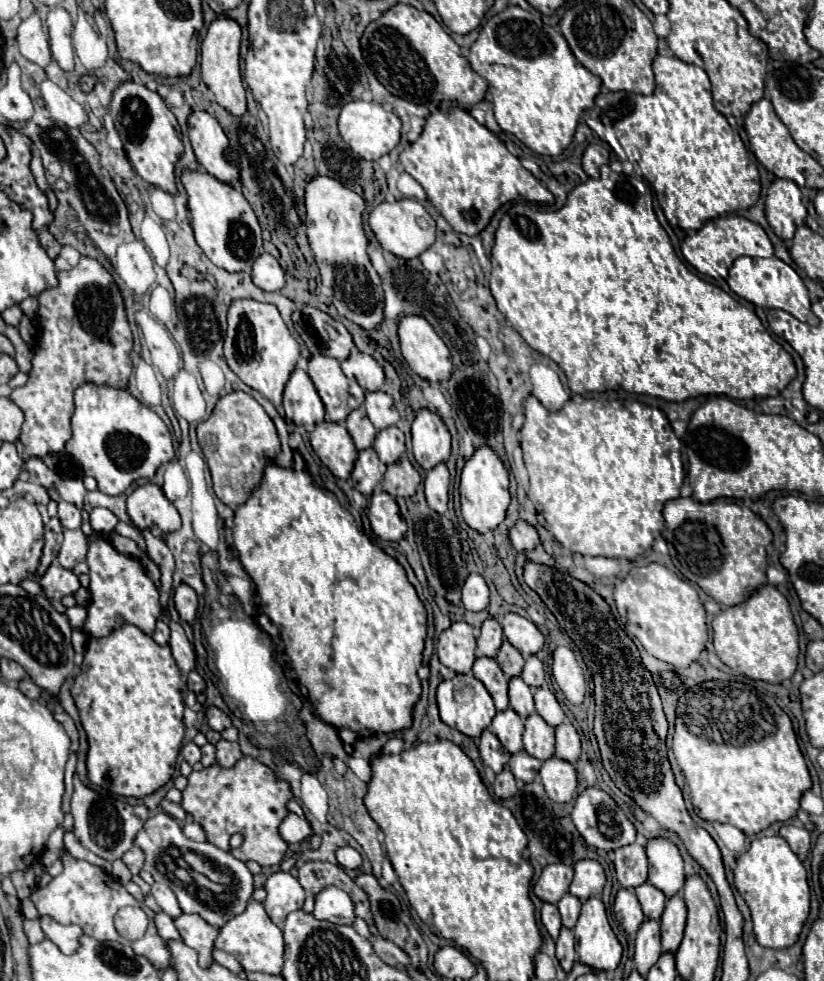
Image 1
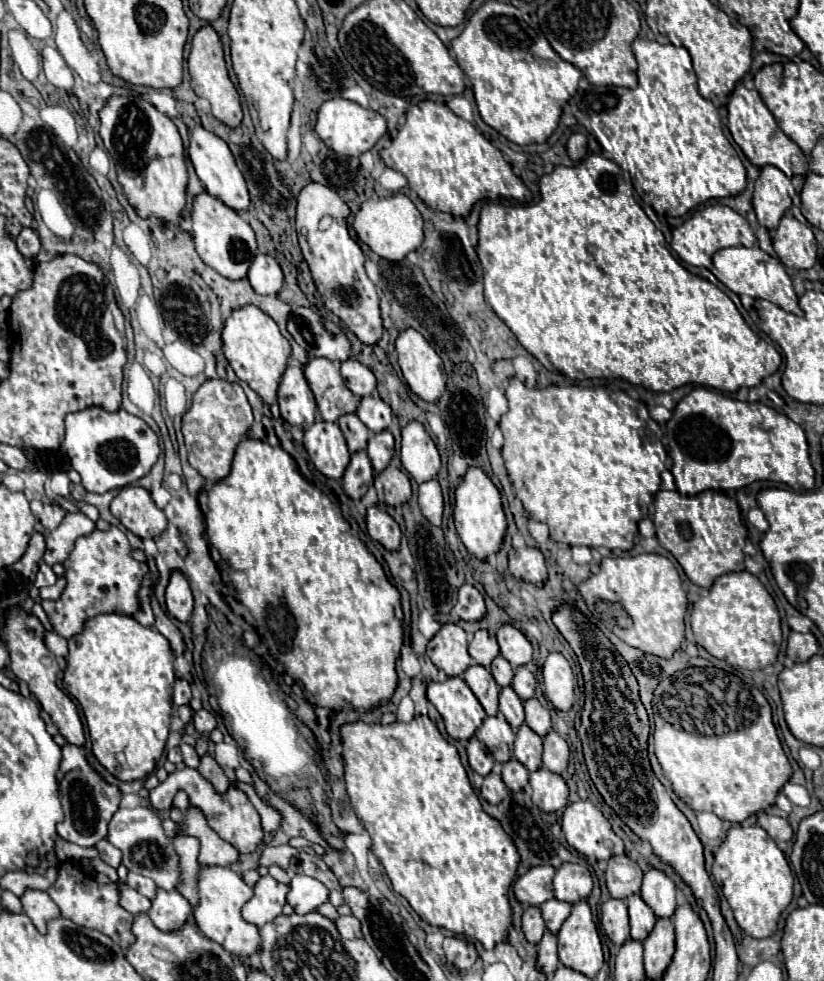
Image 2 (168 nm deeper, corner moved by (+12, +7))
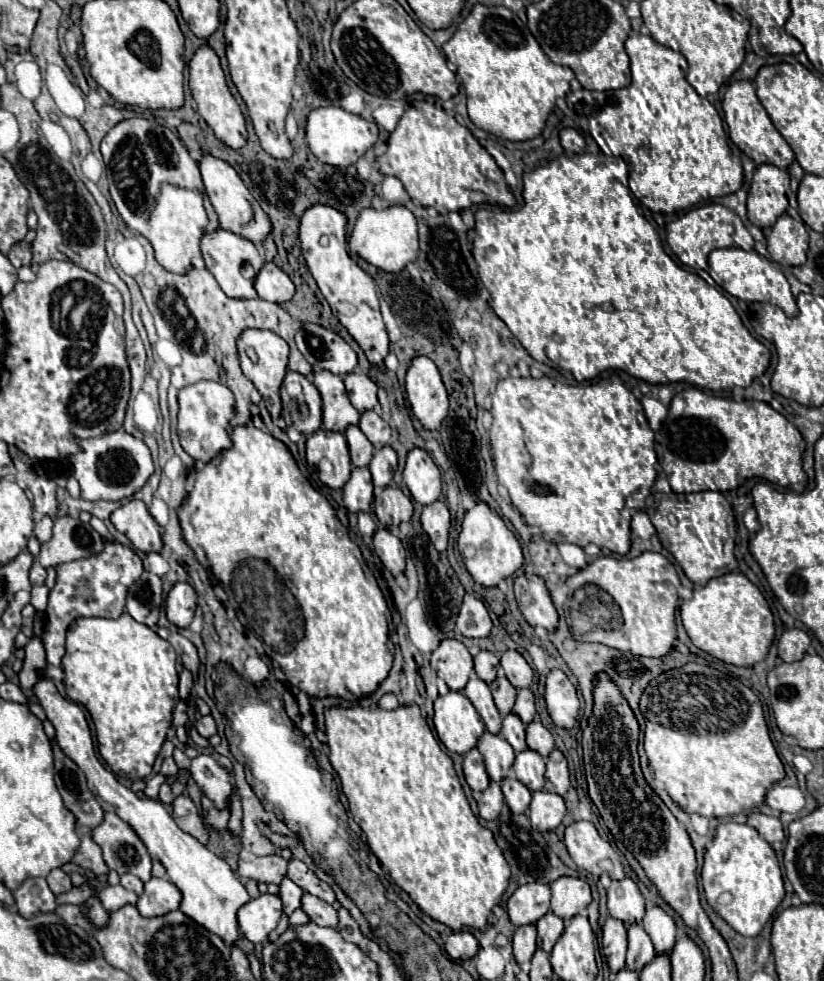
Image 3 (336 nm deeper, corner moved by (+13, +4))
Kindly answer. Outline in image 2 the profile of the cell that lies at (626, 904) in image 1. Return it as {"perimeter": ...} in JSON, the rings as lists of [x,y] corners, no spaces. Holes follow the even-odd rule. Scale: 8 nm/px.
{"perimeter":[[[610,898],[602,904],[602,912],[600,912],[600,924],[604,928],[604,932],[608,934],[608,938],[614,944],[624,944],[630,938],[630,930],[628,930],[628,908],[624,906],[624,900],[618,898]]]}

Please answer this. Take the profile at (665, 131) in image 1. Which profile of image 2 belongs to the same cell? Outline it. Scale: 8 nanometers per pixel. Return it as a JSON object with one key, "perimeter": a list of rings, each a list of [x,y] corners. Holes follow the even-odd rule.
{"perimeter":[[[636,38],[632,50],[638,60],[638,86],[634,90],[594,90],[594,86],[588,86],[584,100],[592,110],[592,122],[585,123],[587,112],[573,106],[572,101],[578,123],[584,123],[605,153],[622,170],[630,172],[643,202],[659,214],[686,216],[712,198],[740,194],[746,188],[746,168],[724,136],[716,106],[698,92],[698,78],[688,50],[644,38]]]}

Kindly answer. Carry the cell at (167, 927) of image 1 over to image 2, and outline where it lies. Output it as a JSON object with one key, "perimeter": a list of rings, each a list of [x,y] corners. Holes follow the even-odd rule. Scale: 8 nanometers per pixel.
{"perimeter":[[[118,884],[120,888],[120,906],[124,906],[130,914],[148,914],[148,906],[152,906],[152,902],[138,894],[134,888],[126,886],[126,884]]]}

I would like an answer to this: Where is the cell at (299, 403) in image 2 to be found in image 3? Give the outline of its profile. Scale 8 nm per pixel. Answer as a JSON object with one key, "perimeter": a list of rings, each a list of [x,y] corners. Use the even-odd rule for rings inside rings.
{"perimeter":[[[287,371],[281,385],[283,419],[303,435],[321,427],[321,397],[317,387],[301,373]]]}

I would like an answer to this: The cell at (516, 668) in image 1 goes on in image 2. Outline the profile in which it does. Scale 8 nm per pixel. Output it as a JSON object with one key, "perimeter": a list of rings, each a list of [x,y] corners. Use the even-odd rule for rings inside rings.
{"perimeter":[[[496,656],[492,660],[490,672],[492,672],[494,680],[498,682],[498,686],[510,686],[512,676],[514,676],[514,668],[512,668],[512,664],[504,656]]]}

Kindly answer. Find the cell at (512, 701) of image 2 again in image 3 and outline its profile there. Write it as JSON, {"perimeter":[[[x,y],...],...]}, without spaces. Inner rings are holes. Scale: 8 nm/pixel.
{"perimeter":[[[515,713],[505,715],[503,729],[501,729],[499,737],[503,737],[515,749],[515,753],[521,753],[523,749],[527,749],[527,743],[525,743],[525,725],[521,723],[521,719]]]}

